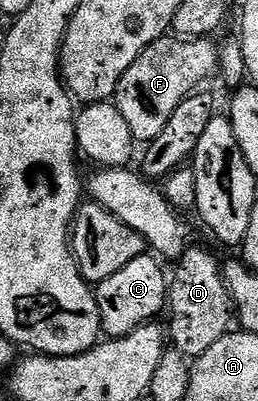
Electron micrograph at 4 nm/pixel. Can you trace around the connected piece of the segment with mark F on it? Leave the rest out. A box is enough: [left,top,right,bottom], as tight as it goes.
[112,35,218,143]

